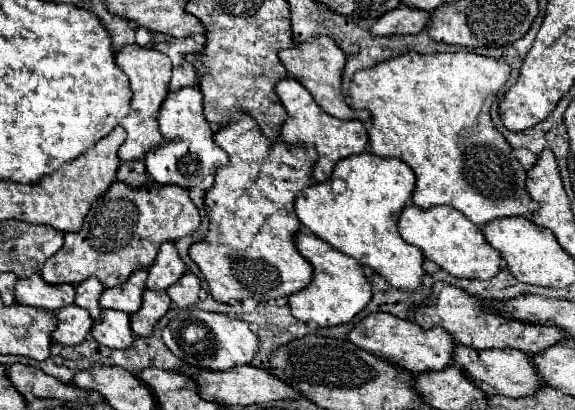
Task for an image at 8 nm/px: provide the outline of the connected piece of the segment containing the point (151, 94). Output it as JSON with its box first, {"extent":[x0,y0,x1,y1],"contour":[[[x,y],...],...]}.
{"extent":[114,45,172,161],"contour":[[[124,45],[120,51],[114,53],[114,61],[126,73],[126,77],[130,79],[130,89],[132,89],[130,113],[120,121],[120,125],[128,131],[128,137],[118,151],[118,157],[122,161],[144,159],[144,153],[150,147],[156,147],[156,145],[164,143],[164,137],[158,131],[156,113],[158,113],[158,109],[164,101],[164,95],[168,95],[172,63],[170,63],[168,55],[164,55],[164,53],[160,53],[152,47],[140,47],[140,45]]]}

